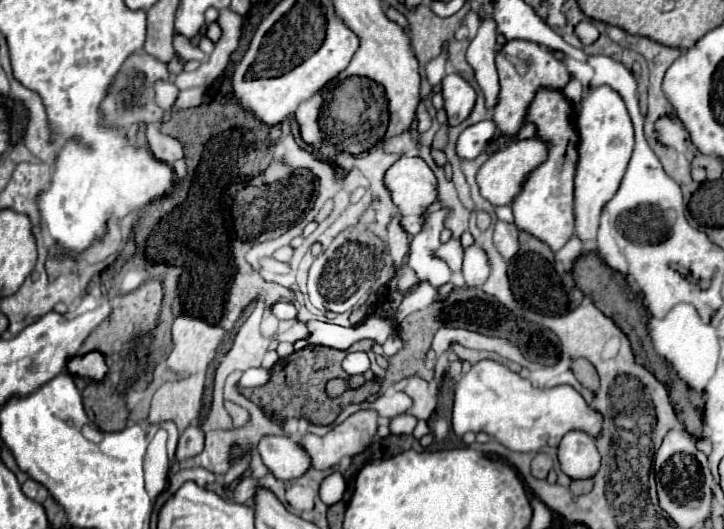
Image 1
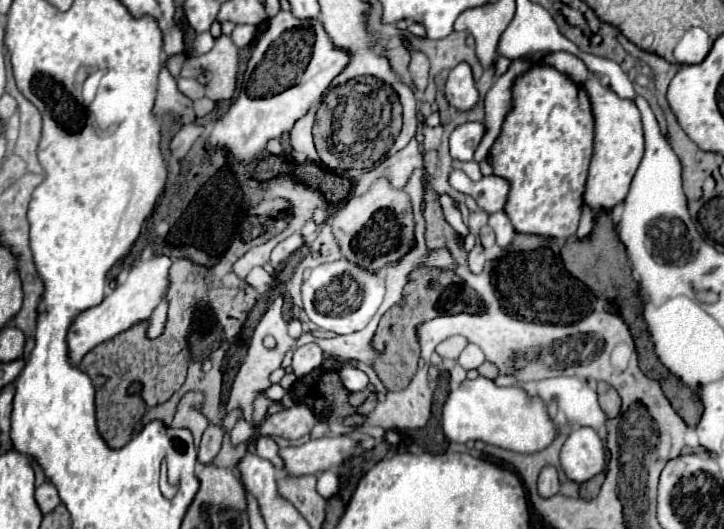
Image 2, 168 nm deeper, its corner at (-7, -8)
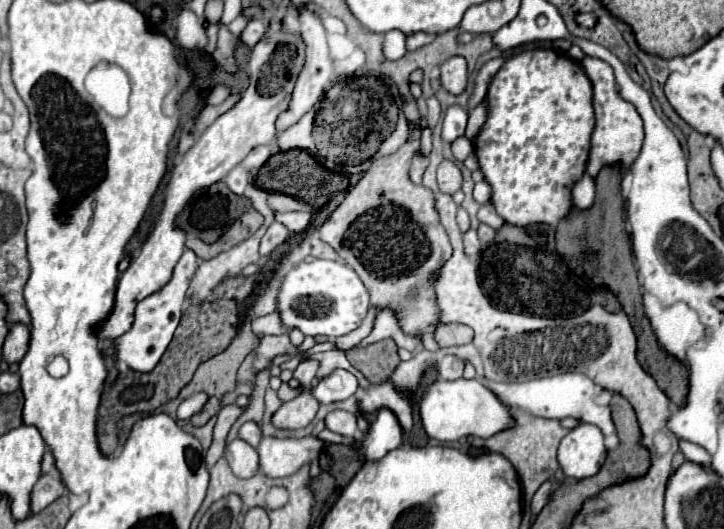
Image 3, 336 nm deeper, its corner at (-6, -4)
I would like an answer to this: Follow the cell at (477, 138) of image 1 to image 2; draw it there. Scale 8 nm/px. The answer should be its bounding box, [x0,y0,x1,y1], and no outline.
[449,122,485,160]

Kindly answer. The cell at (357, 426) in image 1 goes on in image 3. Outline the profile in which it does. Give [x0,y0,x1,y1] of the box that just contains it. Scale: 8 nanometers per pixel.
[258,436,326,478]

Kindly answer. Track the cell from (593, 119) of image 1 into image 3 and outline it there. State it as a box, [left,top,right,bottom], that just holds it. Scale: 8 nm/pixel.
[582,56,644,178]

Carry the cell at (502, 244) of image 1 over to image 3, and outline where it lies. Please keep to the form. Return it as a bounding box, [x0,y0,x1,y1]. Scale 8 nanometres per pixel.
[478,204,506,230]

